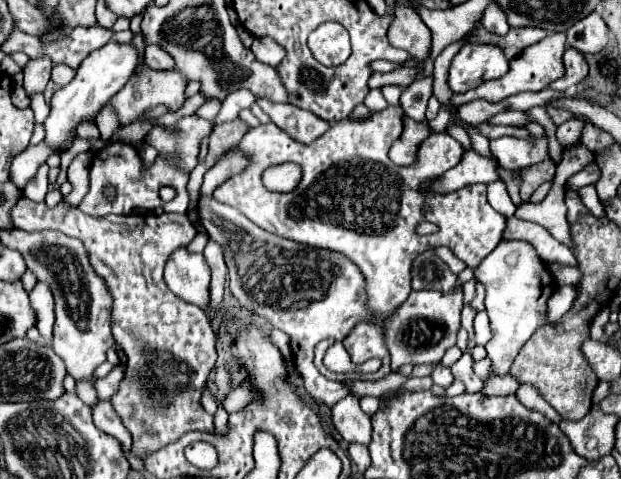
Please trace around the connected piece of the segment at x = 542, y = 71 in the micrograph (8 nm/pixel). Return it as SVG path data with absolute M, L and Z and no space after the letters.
M561 32L547 34L541 42L525 48L519 56L515 56L511 60L511 64L509 64L509 72L503 78L483 82L481 86L473 88L471 92L457 94L457 98L453 98L453 102L457 106L465 104L469 100L477 100L477 98L499 102L499 100L503 100L507 96L513 96L513 94L519 94L519 92L539 92L539 90L547 88L553 80L563 76L563 72L565 72L565 68L563 68L563 52L565 52L565 34L561 34Z

